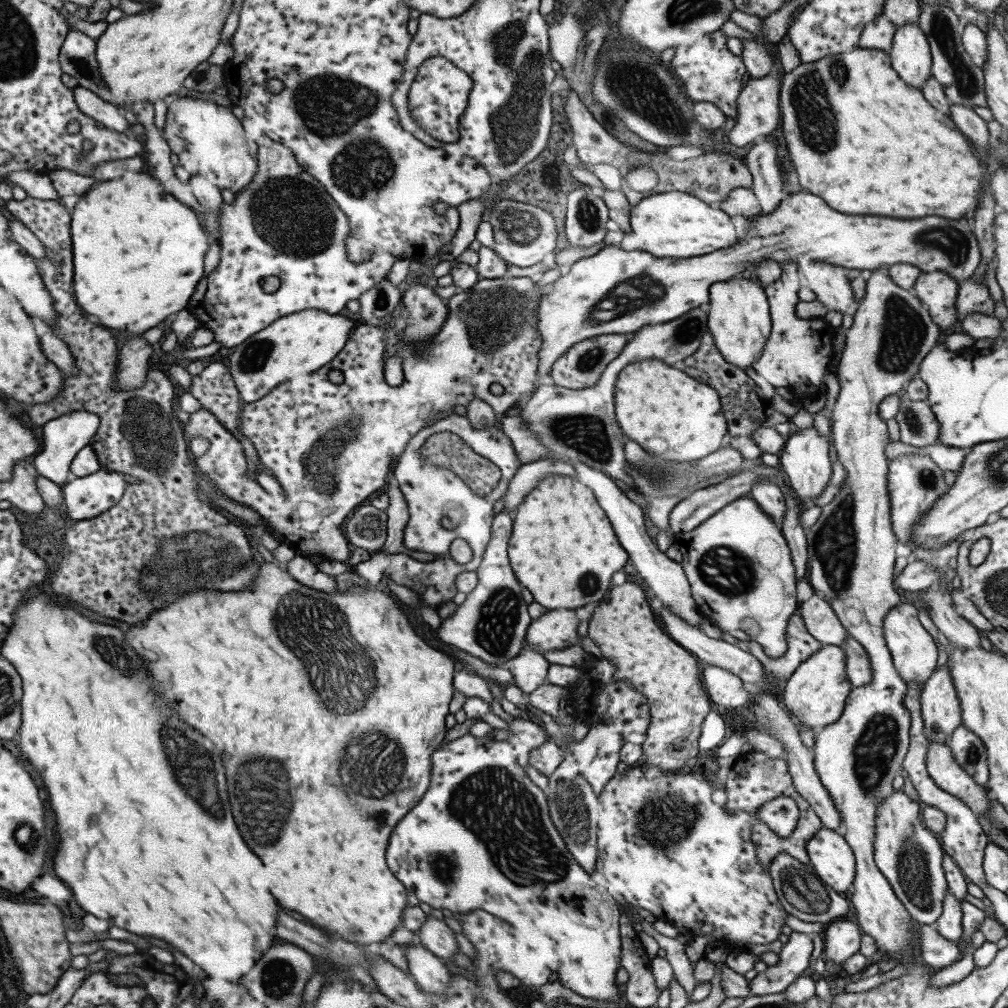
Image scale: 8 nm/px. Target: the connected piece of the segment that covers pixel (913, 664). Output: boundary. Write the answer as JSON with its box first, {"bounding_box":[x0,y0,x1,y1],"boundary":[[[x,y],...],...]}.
{"bounding_box":[883,603,939,690],"boundary":[[[907,603],[891,608],[884,617],[883,633],[898,676],[904,680],[904,684],[914,682],[922,690],[938,664],[939,651],[934,637],[919,621],[918,613],[914,605]]]}

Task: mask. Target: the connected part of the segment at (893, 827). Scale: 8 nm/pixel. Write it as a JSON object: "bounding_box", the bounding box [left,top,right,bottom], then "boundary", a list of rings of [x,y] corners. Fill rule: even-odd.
{"bounding_box":[875,790,948,926],"boundary":[[[904,790],[895,791],[883,800],[879,805],[875,820],[875,863],[880,872],[889,880],[890,886],[894,889],[898,900],[906,907],[910,916],[918,924],[934,926],[942,914],[942,903],[945,892],[948,891],[947,880],[943,869],[943,848],[938,838],[930,828],[924,825],[922,820],[922,807],[916,801],[910,799]]]}

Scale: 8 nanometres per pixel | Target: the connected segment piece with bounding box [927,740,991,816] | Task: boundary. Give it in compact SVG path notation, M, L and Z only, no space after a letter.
M948 742L927 745L927 771L940 789L960 799L976 816L987 815L990 795L955 761Z

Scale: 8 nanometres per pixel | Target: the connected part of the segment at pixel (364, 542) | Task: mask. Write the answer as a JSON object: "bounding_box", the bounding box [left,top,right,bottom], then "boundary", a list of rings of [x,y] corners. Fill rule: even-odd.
{"bounding_box":[345,505,387,552],"boundary":[[[362,505],[351,514],[345,530],[346,538],[356,547],[369,552],[381,550],[387,537],[387,512],[378,510],[374,505]]]}

